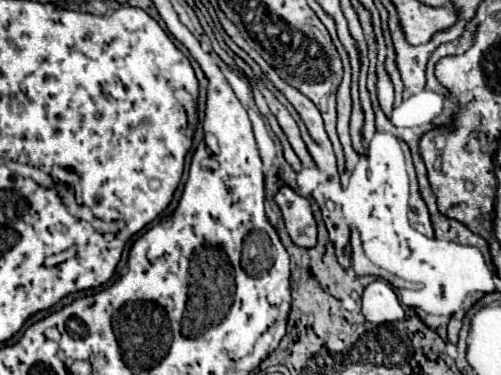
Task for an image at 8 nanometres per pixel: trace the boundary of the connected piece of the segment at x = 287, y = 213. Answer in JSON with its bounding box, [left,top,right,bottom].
[275,186,317,248]

